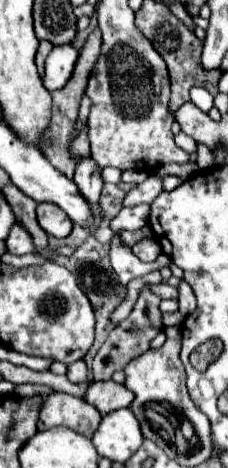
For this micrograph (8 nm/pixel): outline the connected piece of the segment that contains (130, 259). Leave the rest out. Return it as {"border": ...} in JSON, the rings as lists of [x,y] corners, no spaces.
{"border":[[[115,232],[113,240],[111,240],[111,248],[109,248],[109,258],[111,258],[111,266],[119,278],[119,284],[127,288],[127,284],[137,278],[137,276],[143,276],[151,270],[159,270],[163,266],[169,266],[171,264],[171,258],[167,254],[161,254],[155,262],[141,262],[135,254],[133,254],[131,248],[123,244],[121,240],[121,232]]]}

